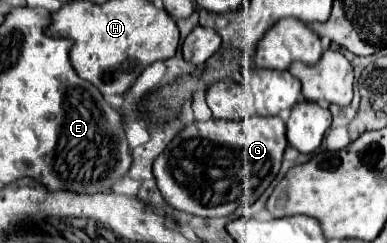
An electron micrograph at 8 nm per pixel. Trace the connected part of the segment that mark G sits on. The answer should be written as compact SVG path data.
M280 117L194 121L156 157L154 177L170 207L198 217L226 217L246 197L256 193L258 199L266 191L280 171L286 145L286 127Z

